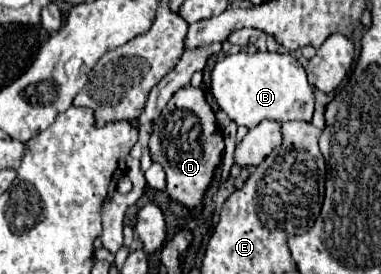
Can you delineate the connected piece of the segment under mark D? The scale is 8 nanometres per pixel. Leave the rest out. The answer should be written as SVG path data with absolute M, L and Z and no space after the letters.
M191 85L179 89L169 99L169 103L165 105L165 111L155 121L153 133L149 139L151 159L155 163L161 163L167 173L167 193L171 195L171 199L187 207L201 205L201 199L213 181L215 169L221 163L223 149L225 149L223 135L217 129L213 109L207 103L203 89L197 89Z

